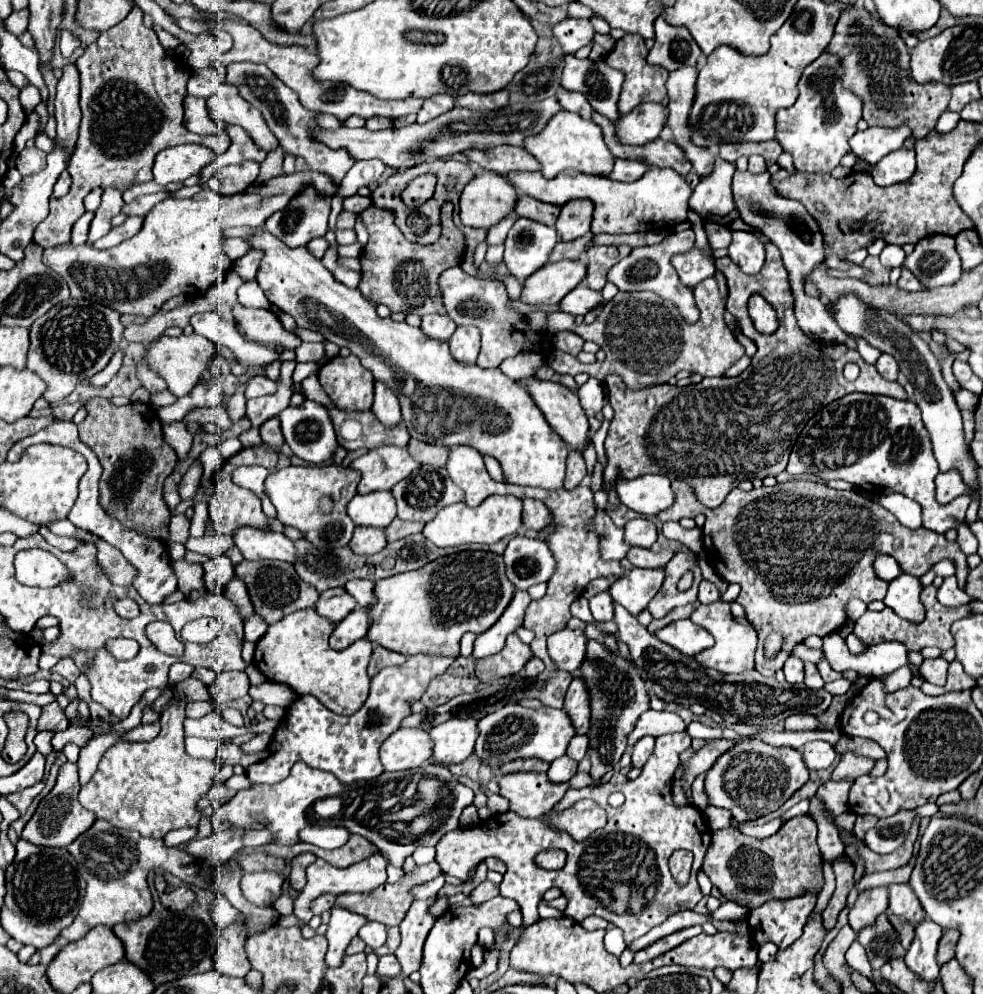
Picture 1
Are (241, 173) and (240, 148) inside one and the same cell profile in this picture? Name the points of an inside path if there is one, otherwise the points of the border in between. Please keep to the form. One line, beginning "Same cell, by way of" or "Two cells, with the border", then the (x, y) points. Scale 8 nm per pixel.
Two cells, with the border (207, 185), (208, 180), (212, 178), (215, 171), (220, 170), (224, 166), (236, 165), (245, 161), (256, 161), (259, 163)

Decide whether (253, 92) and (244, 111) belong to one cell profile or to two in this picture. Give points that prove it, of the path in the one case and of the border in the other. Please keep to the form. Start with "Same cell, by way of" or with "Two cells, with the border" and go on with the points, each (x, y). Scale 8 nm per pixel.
Two cells, with the border (225, 81), (236, 85), (241, 97), (245, 98), (254, 108), (257, 108), (262, 113), (269, 129), (278, 139), (279, 147)

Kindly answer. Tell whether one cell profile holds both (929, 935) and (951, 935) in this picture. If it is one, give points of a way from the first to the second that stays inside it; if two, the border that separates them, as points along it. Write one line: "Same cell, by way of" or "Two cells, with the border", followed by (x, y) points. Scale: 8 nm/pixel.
Two cells, with the border (941, 967), (936, 962), (936, 952), (938, 942), (940, 941), (942, 934), (944, 933), (944, 929)

